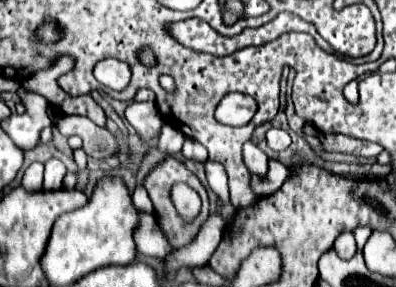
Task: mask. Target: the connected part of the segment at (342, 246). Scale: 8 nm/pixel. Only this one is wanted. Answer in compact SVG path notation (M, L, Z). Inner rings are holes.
M345 232L345 234L341 234L337 240L335 240L335 244L333 244L333 250L339 254L339 258L353 258L353 254L355 254L355 250L357 250L357 246L355 246L355 238L353 238L353 232Z

